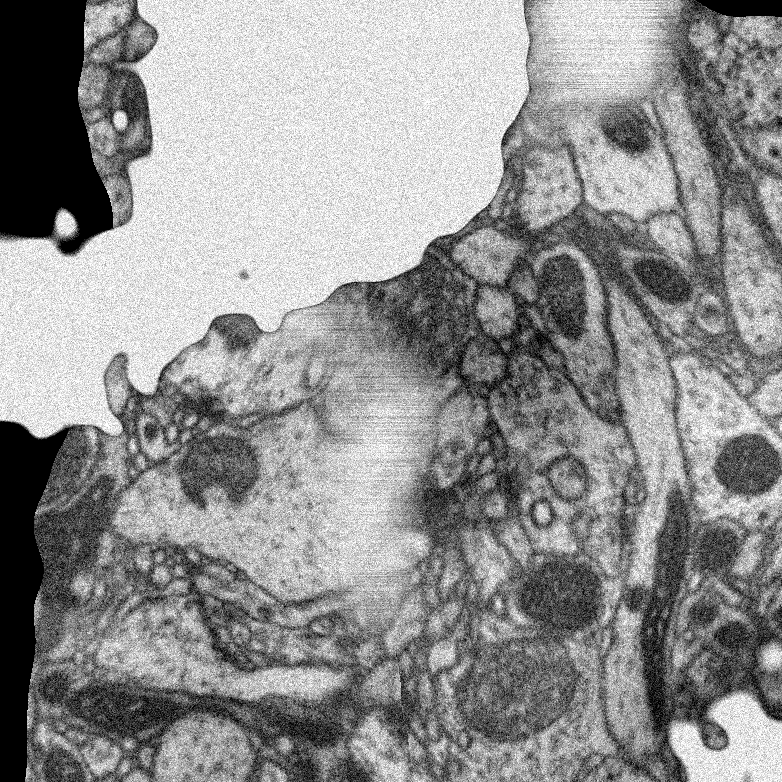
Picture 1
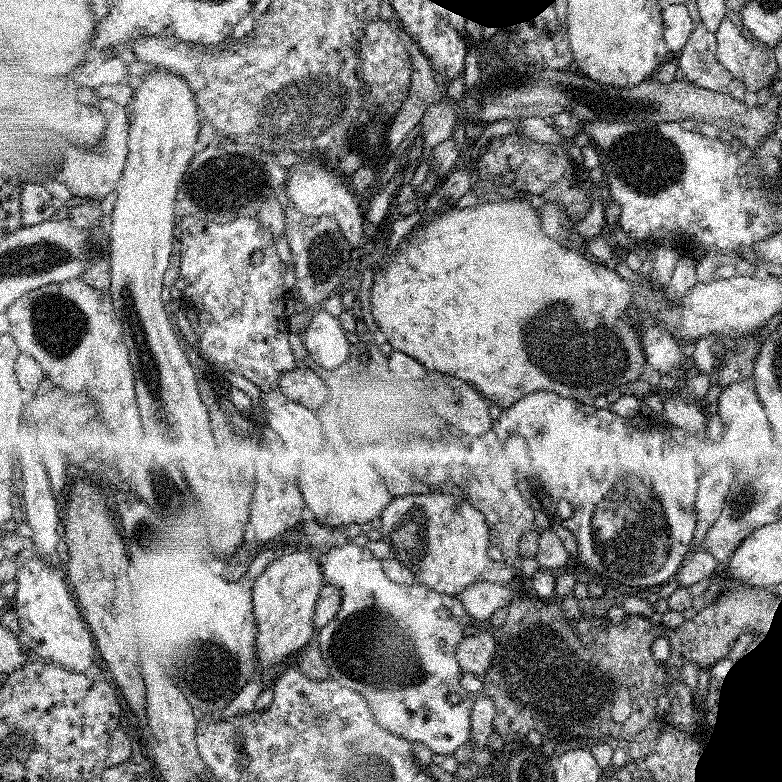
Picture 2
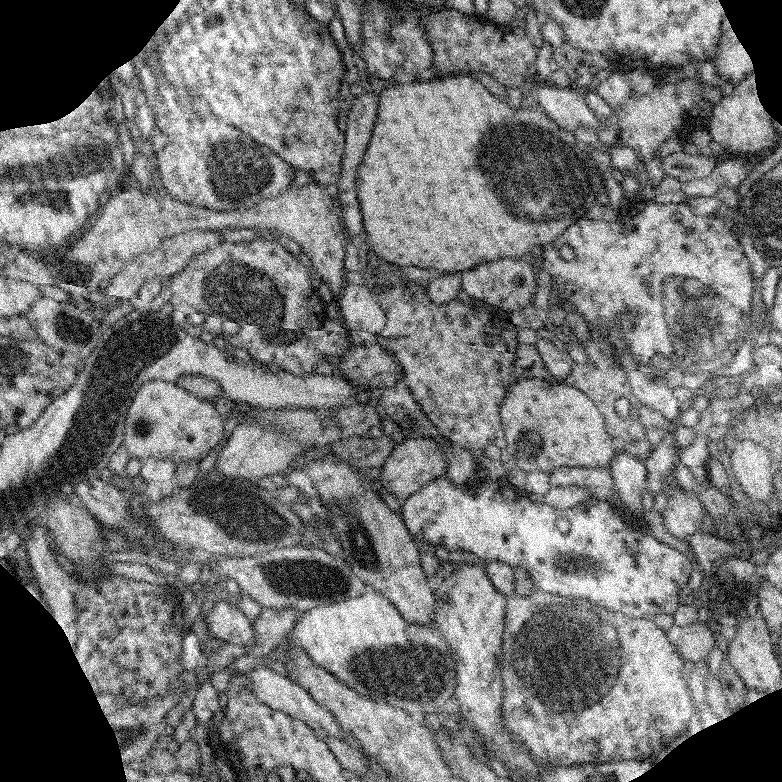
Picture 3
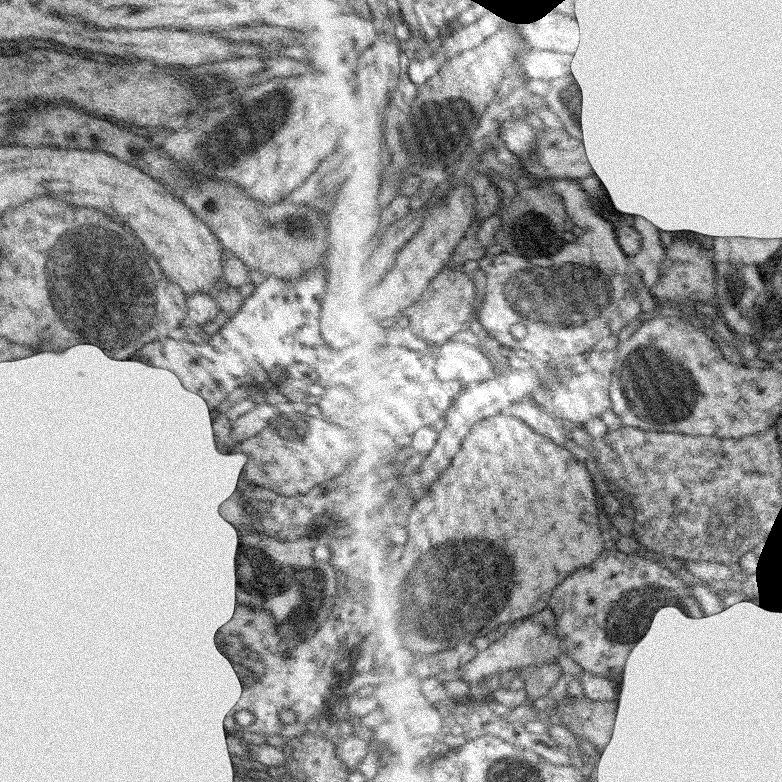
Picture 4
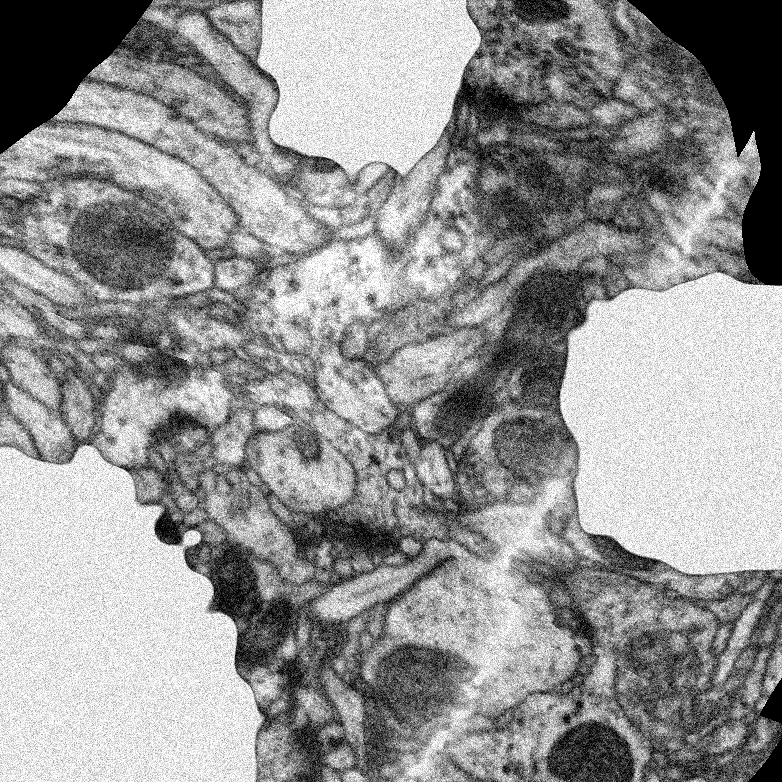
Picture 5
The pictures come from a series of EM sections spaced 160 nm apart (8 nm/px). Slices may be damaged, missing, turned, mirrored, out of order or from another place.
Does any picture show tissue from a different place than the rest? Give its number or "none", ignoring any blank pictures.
none

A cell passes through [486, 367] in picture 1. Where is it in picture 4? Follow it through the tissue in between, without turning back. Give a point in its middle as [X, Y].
[443, 311]

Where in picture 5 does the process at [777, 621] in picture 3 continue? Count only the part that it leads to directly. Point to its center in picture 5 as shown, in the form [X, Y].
[55, 441]

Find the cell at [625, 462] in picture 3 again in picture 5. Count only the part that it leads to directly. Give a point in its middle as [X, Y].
[244, 511]

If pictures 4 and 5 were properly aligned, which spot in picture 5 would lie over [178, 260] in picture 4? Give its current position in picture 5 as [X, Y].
[212, 238]

